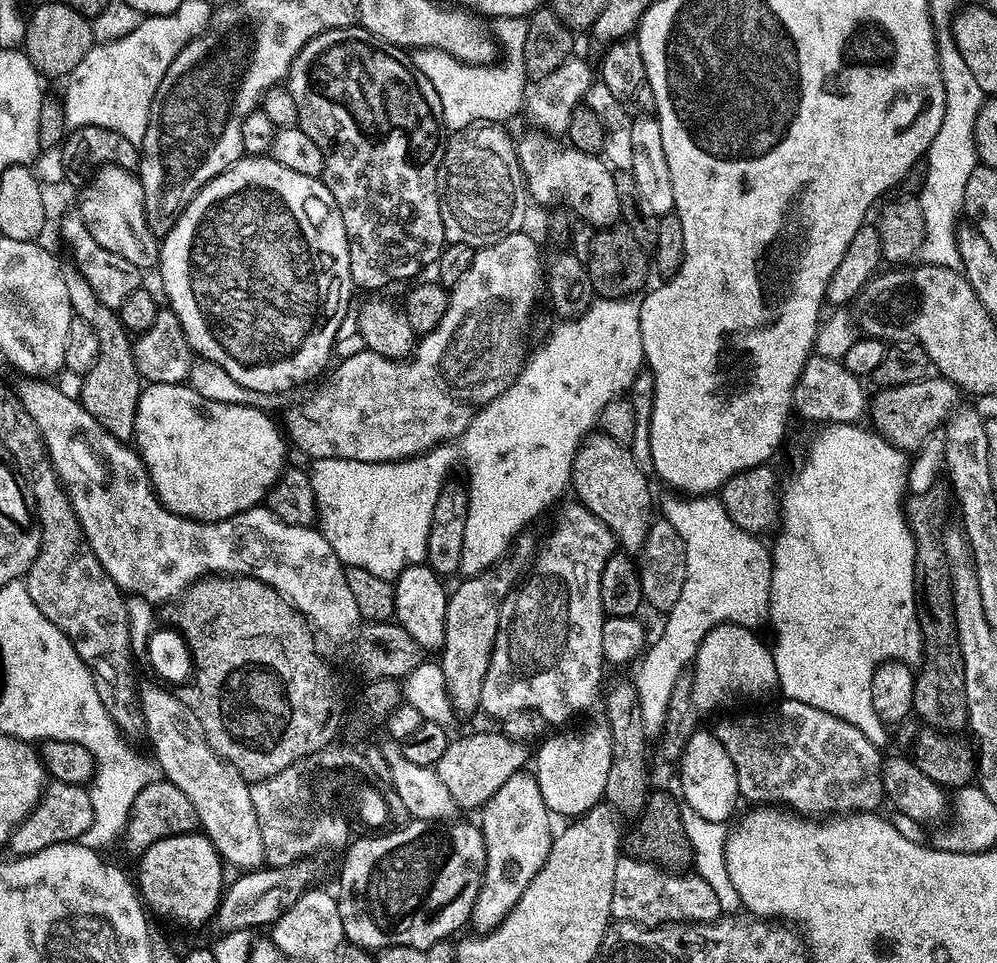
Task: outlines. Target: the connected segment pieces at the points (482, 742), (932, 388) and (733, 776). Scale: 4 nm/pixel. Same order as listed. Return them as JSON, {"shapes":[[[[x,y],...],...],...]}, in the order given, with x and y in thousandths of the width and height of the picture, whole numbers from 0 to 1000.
{"shapes":[[[[501,758],[494,760],[473,760],[462,768],[454,767],[450,772],[447,783],[439,787],[435,795],[439,808],[443,808],[443,816],[451,820],[451,827],[455,829],[458,840],[474,839],[480,841],[485,838],[486,833],[492,829],[517,802],[523,801],[526,793],[531,792],[532,777],[529,772],[514,768]]],[[[942,388],[932,389],[909,401],[884,403],[878,409],[880,411],[873,415],[874,443],[904,467],[920,467],[925,464],[930,452],[950,437],[964,418],[965,412],[964,404]]],[[[700,756],[692,764],[680,790],[680,805],[684,816],[684,831],[707,852],[727,855],[742,833],[739,800],[732,783],[715,759]]]]}

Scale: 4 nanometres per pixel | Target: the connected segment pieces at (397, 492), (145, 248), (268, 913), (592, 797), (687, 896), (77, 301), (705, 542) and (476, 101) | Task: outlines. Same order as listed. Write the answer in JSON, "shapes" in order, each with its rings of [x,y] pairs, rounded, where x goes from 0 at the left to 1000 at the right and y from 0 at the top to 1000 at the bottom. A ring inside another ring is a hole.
{"shapes":[[[[442,463],[410,478],[391,480],[312,479],[308,491],[315,505],[319,550],[345,587],[396,603],[411,586],[426,585],[435,521],[450,493],[449,467]]],[[[123,174],[121,179],[104,179],[100,187],[95,187],[96,195],[92,195],[92,204],[88,204],[88,208],[92,208],[92,220],[96,220],[96,224],[88,224],[85,231],[92,233],[90,243],[94,243],[94,248],[102,255],[106,255],[106,260],[122,264],[126,272],[134,272],[134,276],[138,276],[141,280],[155,279],[160,268],[160,253],[148,249],[152,247],[146,222],[140,224],[142,193],[136,195],[136,186],[137,184],[127,174]],[[100,204],[108,204],[108,220],[100,220],[100,212],[96,212]]],[[[298,895],[286,900],[252,902],[239,909],[241,911],[228,919],[218,944],[217,951],[222,955],[223,964],[228,967],[247,964],[257,966],[259,962],[275,960],[279,952],[296,942],[298,933],[312,919],[309,899],[308,896]]],[[[601,751],[586,752],[583,756],[571,755],[569,758],[555,759],[558,761],[555,764],[547,763],[541,769],[542,778],[539,781],[537,778],[536,805],[540,812],[540,820],[544,820],[544,829],[548,833],[550,842],[559,848],[585,847],[597,835],[606,831],[608,807],[612,804],[614,763],[610,751]]],[[[627,888],[616,899],[616,933],[612,937],[615,956],[636,957],[648,964],[663,960],[712,960],[724,948],[720,931],[699,908],[675,908],[657,897],[649,897],[637,889]]],[[[68,272],[62,277],[62,293],[66,293],[66,305],[70,305],[73,325],[88,335],[98,350],[98,376],[94,384],[85,388],[81,403],[80,421],[114,455],[128,459],[136,452],[136,427],[142,406],[142,396],[132,367],[133,350],[122,339],[117,321],[98,314],[98,305],[90,301],[90,293],[82,289],[75,274]]],[[[668,510],[666,516],[661,516],[660,528],[664,531],[665,539],[672,542],[672,546],[676,546],[676,550],[680,550],[680,555],[684,555],[684,563],[688,567],[688,604],[684,604],[684,618],[680,620],[680,625],[676,625],[676,629],[665,641],[666,653],[662,656],[662,661],[658,666],[649,670],[648,676],[641,682],[642,691],[638,694],[638,703],[636,709],[640,719],[640,733],[644,739],[644,754],[646,755],[647,765],[661,765],[665,758],[665,751],[668,747],[669,730],[672,729],[672,719],[676,713],[676,707],[679,705],[681,697],[686,693],[693,691],[698,684],[698,676],[704,667],[704,663],[708,663],[708,658],[713,652],[719,652],[722,648],[743,648],[746,652],[755,654],[761,653],[761,648],[769,649],[771,647],[770,634],[772,633],[772,600],[774,599],[774,574],[771,566],[765,565],[761,556],[749,552],[740,547],[740,545],[732,538],[732,534],[728,534],[728,530],[724,525],[721,514],[718,513],[679,513],[677,510]]],[[[503,17],[492,22],[492,36],[499,43],[501,53],[506,53],[506,59],[502,58],[499,64],[466,66],[443,50],[418,50],[412,55],[413,67],[435,85],[439,102],[443,102],[446,134],[460,135],[472,129],[510,127],[513,120],[523,119],[528,90],[526,49],[529,30],[530,22],[524,17]]]]}

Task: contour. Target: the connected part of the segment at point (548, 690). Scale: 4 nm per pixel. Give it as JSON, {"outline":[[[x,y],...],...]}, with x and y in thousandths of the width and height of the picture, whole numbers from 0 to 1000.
{"outline":[[[581,521],[573,522],[559,534],[546,566],[538,573],[538,583],[532,586],[532,593],[502,630],[499,658],[493,672],[491,692],[487,696],[487,708],[483,708],[481,726],[482,736],[496,746],[531,735],[544,741],[551,753],[566,754],[573,744],[588,738],[597,729],[598,722],[599,727],[603,722],[602,705],[606,702],[605,694],[608,694],[604,677],[608,641],[602,620],[602,597],[620,566],[614,551],[594,531]]]}

